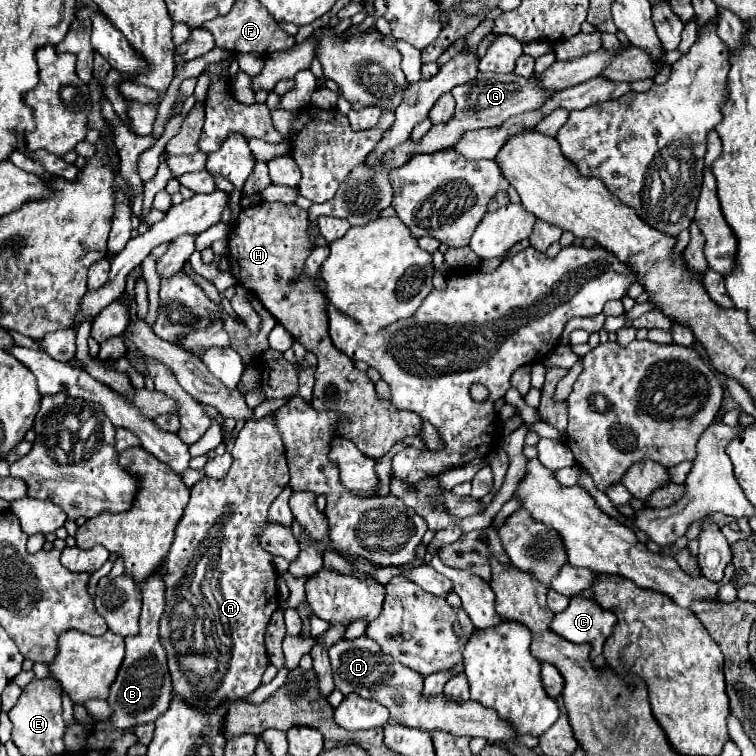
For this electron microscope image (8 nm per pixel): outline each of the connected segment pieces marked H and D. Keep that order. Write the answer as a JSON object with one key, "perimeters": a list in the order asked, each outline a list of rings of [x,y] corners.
{"perimeters":[[[[260,203],[244,209],[244,221],[238,221],[228,235],[228,261],[232,275],[244,289],[254,291],[262,305],[288,329],[296,341],[308,347],[308,351],[316,353],[318,369],[312,405],[316,409],[328,407],[342,411],[346,421],[344,427],[340,427],[340,437],[350,439],[364,455],[378,459],[390,451],[396,437],[420,435],[422,419],[416,413],[394,407],[390,399],[380,399],[366,373],[358,371],[352,359],[332,345],[328,335],[326,299],[316,289],[314,279],[302,277],[304,261],[310,255],[306,229],[308,213],[298,205]]],[[[366,635],[332,645],[330,661],[334,669],[334,683],[344,695],[356,691],[366,699],[374,699],[382,703],[384,707],[388,707],[390,717],[400,721],[400,725],[418,727],[424,731],[440,729],[454,736],[481,737],[488,743],[500,741],[500,739],[510,741],[512,737],[516,737],[516,729],[512,727],[512,723],[500,719],[500,715],[496,715],[494,709],[480,707],[480,703],[476,701],[456,703],[456,701],[444,699],[444,695],[438,695],[436,699],[422,699],[422,683],[424,683],[422,677],[410,667],[404,667],[402,663],[388,659],[380,651],[380,647],[376,647],[376,643]]]]}

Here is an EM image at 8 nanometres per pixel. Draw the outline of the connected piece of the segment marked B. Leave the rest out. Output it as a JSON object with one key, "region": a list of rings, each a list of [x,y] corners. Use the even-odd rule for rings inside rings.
{"region":[[[162,571],[160,575],[152,575],[148,583],[144,583],[142,591],[144,603],[142,603],[142,615],[140,615],[140,633],[134,637],[126,637],[126,657],[120,665],[120,671],[110,685],[108,705],[114,709],[110,717],[110,725],[116,729],[130,729],[142,723],[156,721],[172,701],[172,679],[168,673],[166,663],[166,651],[160,643],[158,635],[158,623],[164,611],[164,581]]]}

